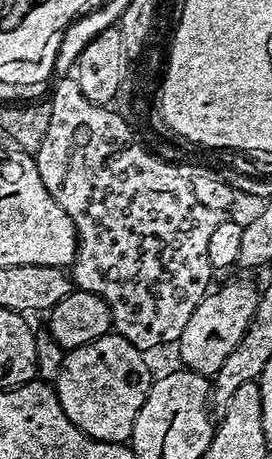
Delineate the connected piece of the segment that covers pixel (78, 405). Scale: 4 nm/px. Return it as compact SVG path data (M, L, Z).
M109 333L67 352L60 376L54 380L56 396L66 417L70 417L74 426L82 429L92 439L101 439L104 443L124 443L131 440L138 409L142 409L148 396L148 388L154 382L154 375L148 372L148 363L144 359L147 358L133 343L115 333Z

